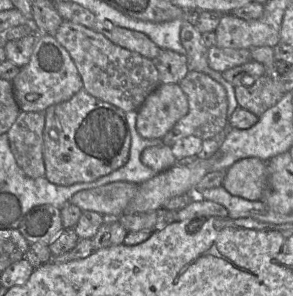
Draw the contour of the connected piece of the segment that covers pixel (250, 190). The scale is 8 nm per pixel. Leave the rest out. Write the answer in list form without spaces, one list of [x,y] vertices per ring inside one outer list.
[[[249,157],[235,162],[227,169],[222,186],[233,196],[258,201],[264,198],[268,181],[267,163]]]

